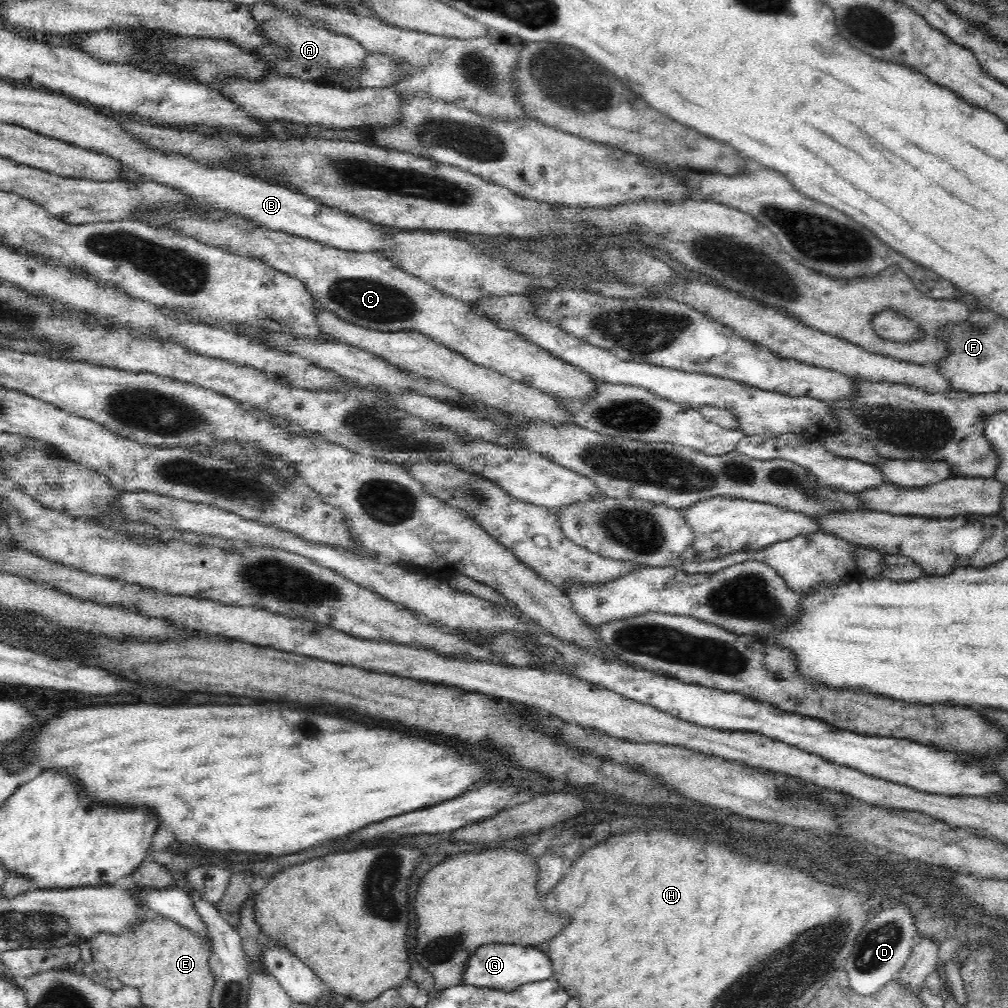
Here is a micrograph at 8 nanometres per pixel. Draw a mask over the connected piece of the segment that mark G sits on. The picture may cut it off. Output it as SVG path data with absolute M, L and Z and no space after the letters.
M486 944L480 946L466 962L462 972L460 984L478 987L480 989L494 989L511 993L520 985L538 982L552 977L553 970L550 959L538 946L518 946L504 944Z

